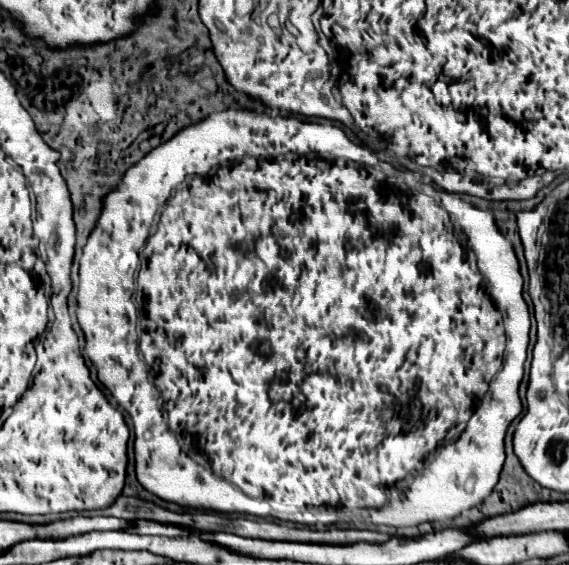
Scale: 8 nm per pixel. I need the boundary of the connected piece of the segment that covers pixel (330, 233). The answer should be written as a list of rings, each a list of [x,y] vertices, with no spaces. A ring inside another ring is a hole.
[[[226,108],[182,128],[170,140],[148,152],[140,162],[128,168],[116,188],[104,196],[100,216],[80,258],[76,316],[86,336],[86,352],[96,364],[98,380],[110,390],[120,408],[124,408],[134,422],[136,478],[148,492],[182,506],[272,516],[288,522],[294,522],[294,516],[300,510],[344,508],[350,514],[360,514],[360,520],[386,526],[418,526],[432,520],[452,520],[462,510],[478,506],[490,496],[504,464],[506,428],[522,410],[518,384],[522,380],[528,348],[530,311],[522,298],[524,280],[518,258],[490,212],[444,190],[436,192],[436,188],[428,188],[428,192],[432,192],[430,196],[420,188],[420,180],[416,180],[412,172],[400,172],[390,166],[392,164],[388,162],[376,160],[370,150],[356,146],[330,122],[300,122],[294,116],[268,116],[266,112],[256,110]],[[160,206],[168,208],[162,210],[158,230],[148,240],[146,252],[138,258]],[[360,240],[368,244],[364,252],[358,252],[358,246],[354,246],[354,242],[358,244]],[[138,262],[140,312],[136,302],[132,302]],[[138,314],[142,320],[140,340],[136,334]]]

